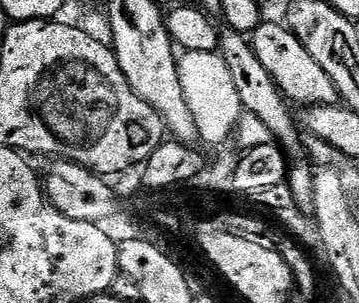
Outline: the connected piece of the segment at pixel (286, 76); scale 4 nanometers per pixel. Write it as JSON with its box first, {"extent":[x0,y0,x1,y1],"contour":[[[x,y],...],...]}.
{"extent":[249,20,340,108],"contour":[[[264,20],[250,35],[249,41],[251,47],[257,52],[257,60],[261,60],[265,72],[269,72],[269,76],[273,76],[273,80],[284,98],[292,103],[300,102],[300,107],[303,108],[334,106],[340,101],[333,80],[329,80],[329,76],[325,76],[325,68],[321,68],[321,64],[317,64],[317,60],[313,60],[313,56],[309,56],[305,44],[301,44],[299,37],[286,25],[278,26],[275,22]]]}

